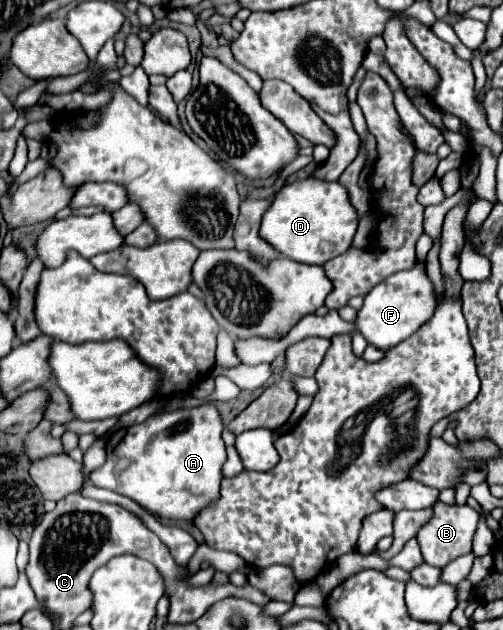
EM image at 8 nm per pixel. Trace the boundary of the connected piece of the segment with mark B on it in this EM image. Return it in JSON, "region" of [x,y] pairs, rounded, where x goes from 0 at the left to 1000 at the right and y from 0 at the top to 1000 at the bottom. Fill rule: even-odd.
{"region":[[[867,797],[859,810],[863,810],[859,822],[831,841],[827,854],[831,854],[843,889],[859,898],[883,902],[895,889],[903,889],[918,879],[930,879],[938,873],[938,851],[946,844],[954,816],[942,806],[934,806],[930,800],[922,800],[922,803],[899,800],[895,803],[895,800],[883,800],[883,797]]]}

